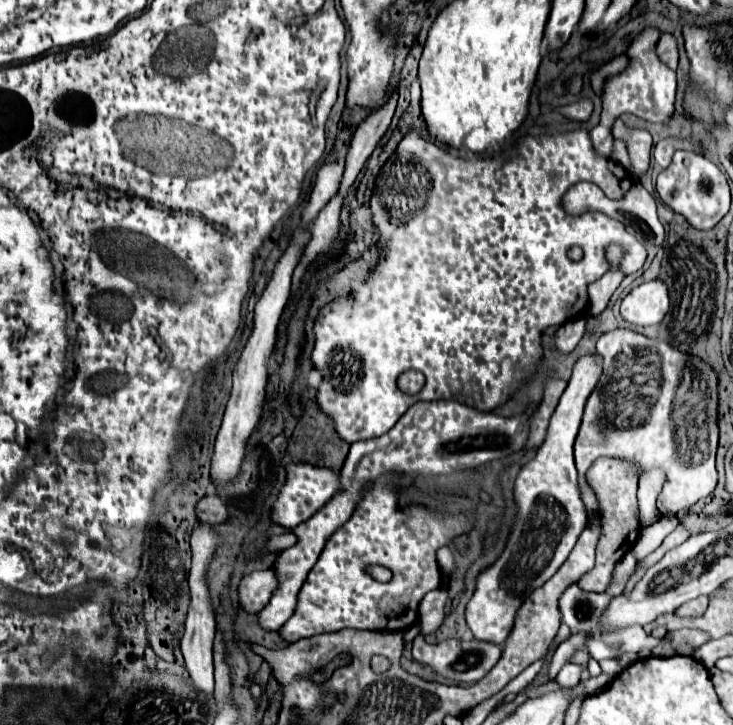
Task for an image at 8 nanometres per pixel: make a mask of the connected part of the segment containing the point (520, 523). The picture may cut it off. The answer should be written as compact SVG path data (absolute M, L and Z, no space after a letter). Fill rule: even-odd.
M586 355L574 365L572 379L550 419L550 427L536 457L528 461L514 483L516 519L502 555L476 577L476 589L466 605L466 623L480 641L504 643L514 627L522 603L542 587L566 561L580 533L588 525L588 509L582 501L572 445L582 421L582 411L600 375L600 357Z

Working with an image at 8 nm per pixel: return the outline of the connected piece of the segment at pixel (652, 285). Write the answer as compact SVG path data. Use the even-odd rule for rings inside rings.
M654 279L650 283L642 283L640 287L632 289L622 299L620 315L628 329L638 331L640 327L658 325L668 313L668 307L670 307L668 289L662 281Z

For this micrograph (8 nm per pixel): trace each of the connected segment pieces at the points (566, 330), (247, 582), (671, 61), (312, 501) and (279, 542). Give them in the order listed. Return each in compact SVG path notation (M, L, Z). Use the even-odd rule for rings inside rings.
M579 317L560 325L560 329L556 331L556 351L560 355L568 355L576 347L576 343L586 332L586 323L586 318Z
M272 569L254 571L254 573L246 575L240 583L240 591L238 591L240 603L244 605L246 611L258 613L270 601L272 593L276 591L278 585L280 585L280 581Z
M662 35L658 39L658 45L656 45L656 55L660 57L660 61L664 65L668 65L670 69L676 69L678 65L678 47L676 47L676 41L672 35Z
M300 463L288 465L286 485L280 491L280 497L272 509L272 521L282 527L296 527L302 521L306 521L316 509L320 509L320 505L324 505L324 501L328 501L328 497L332 497L332 493L336 493L336 477L338 473L330 469L320 469L312 465L300 465Z
M284 533L280 537L272 537L270 539L270 551L278 551L278 549L288 549L292 545L298 543L298 537L294 533Z

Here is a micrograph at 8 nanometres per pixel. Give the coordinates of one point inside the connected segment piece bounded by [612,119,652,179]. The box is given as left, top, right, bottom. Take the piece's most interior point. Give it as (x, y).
(639, 143)

